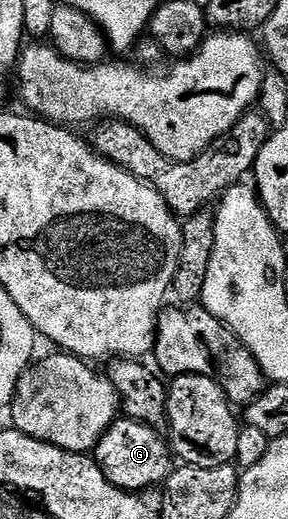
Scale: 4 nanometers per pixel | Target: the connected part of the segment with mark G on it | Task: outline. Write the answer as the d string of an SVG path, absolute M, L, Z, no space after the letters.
M118 416L109 425L107 432L103 432L95 447L95 461L103 476L111 480L111 484L115 484L120 490L130 492L145 492L141 490L149 490L152 486L160 487L175 469L175 455L166 435L156 426L149 426L146 422L140 422L128 416Z

